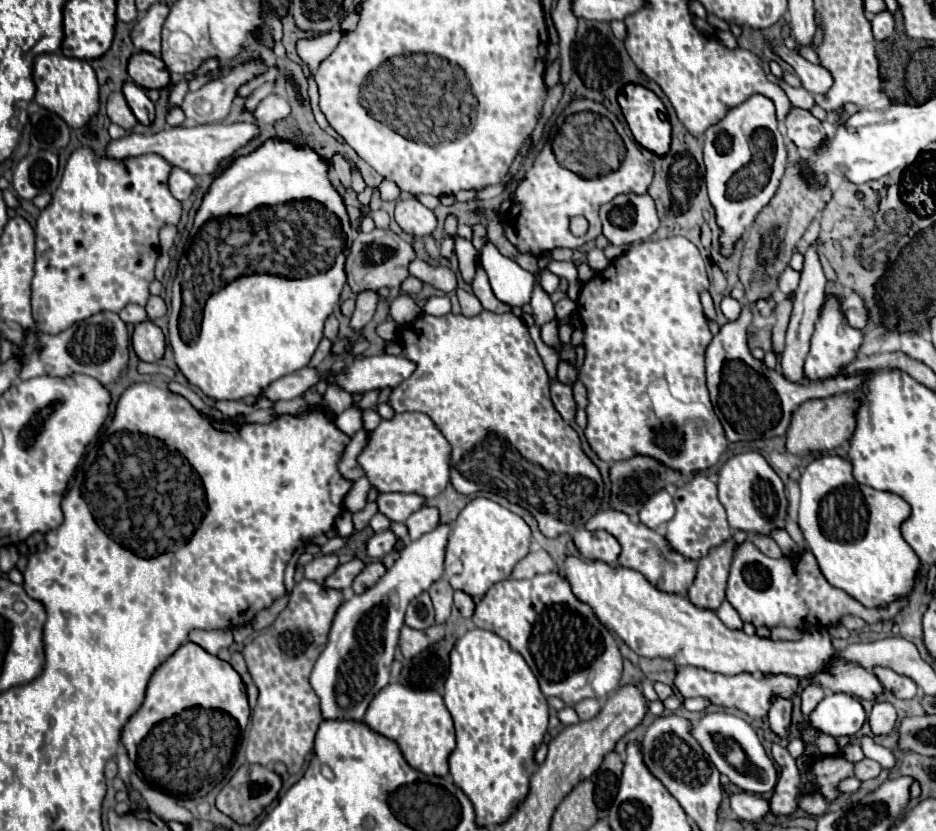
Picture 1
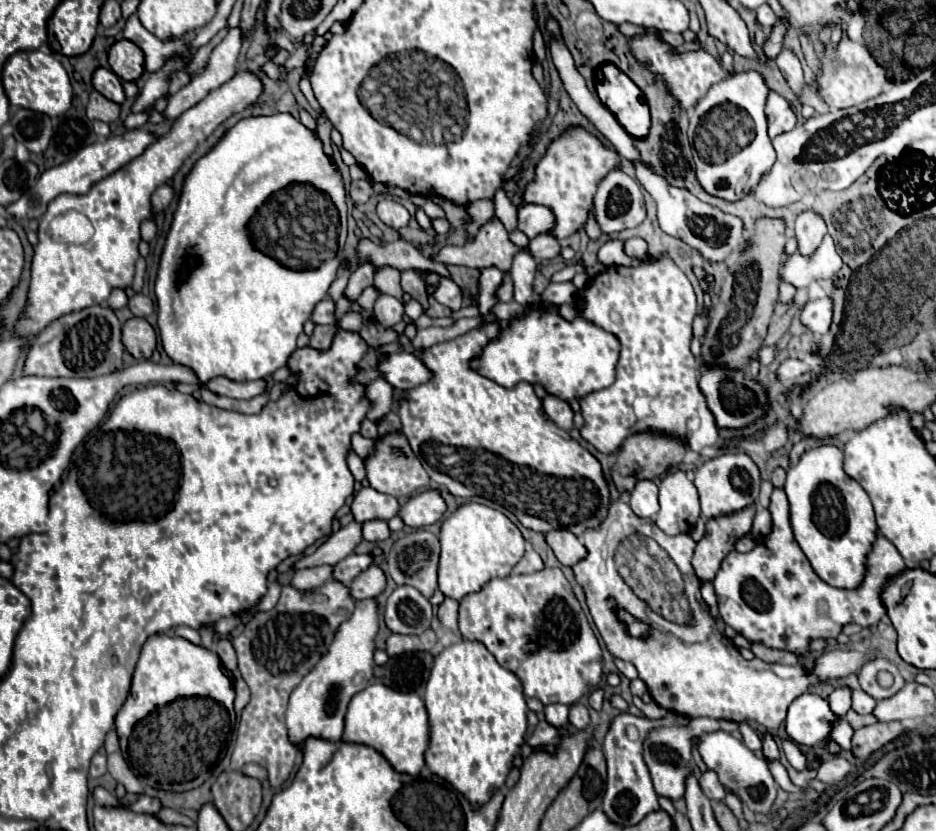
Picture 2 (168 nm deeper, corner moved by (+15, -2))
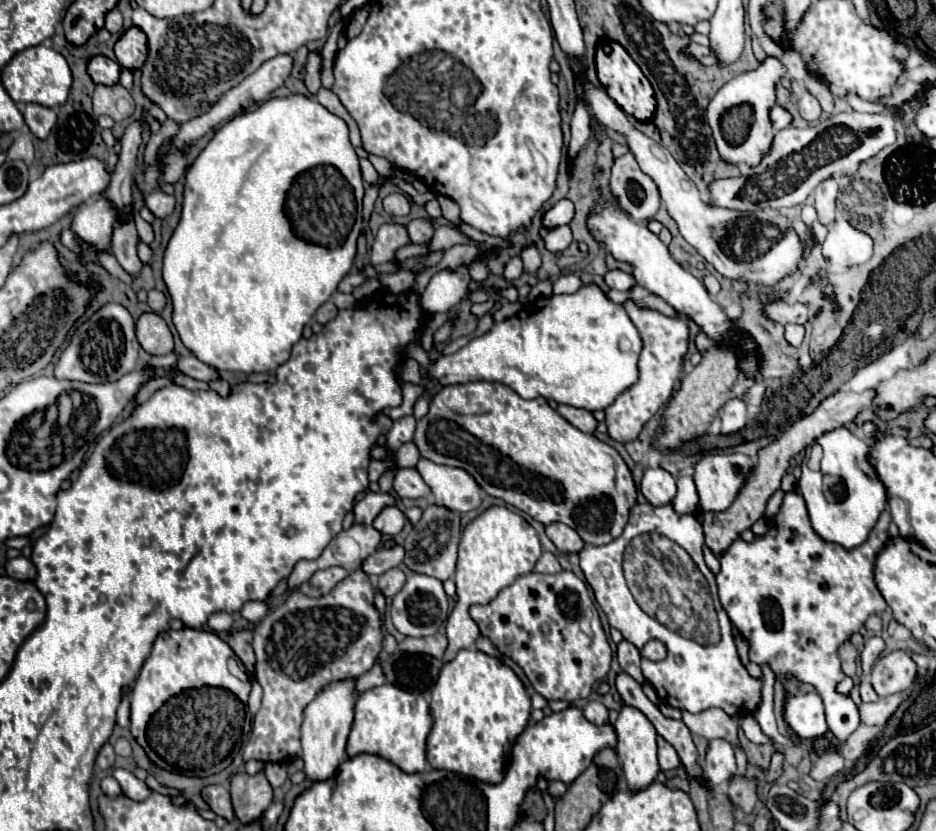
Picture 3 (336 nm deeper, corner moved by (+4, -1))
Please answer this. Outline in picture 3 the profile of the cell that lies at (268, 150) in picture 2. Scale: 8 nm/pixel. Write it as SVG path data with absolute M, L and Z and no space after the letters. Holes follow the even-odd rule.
M305 95L273 97L257 107L257 111L241 113L229 123L225 123L209 145L199 153L195 163L189 167L185 177L185 199L183 213L165 249L163 279L173 301L173 325L183 341L183 345L203 363L215 367L217 371L241 371L241 373L269 373L275 371L289 359L291 347L301 339L303 327L315 315L315 311L331 299L337 291L341 279L351 271L357 237L361 233L361 199L363 199L363 179L359 169L359 159L349 141L349 129L343 119L329 113L321 103Z

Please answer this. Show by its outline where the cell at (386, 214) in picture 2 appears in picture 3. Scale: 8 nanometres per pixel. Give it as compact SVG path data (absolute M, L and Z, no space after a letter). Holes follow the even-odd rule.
M391 193L383 199L383 209L393 217L405 217L405 215L409 215L411 205L403 193Z

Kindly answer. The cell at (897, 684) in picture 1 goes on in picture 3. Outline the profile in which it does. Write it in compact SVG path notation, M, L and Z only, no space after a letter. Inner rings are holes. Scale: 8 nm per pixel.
M905 651L881 657L871 671L871 685L879 697L889 697L911 689L915 683L915 663Z

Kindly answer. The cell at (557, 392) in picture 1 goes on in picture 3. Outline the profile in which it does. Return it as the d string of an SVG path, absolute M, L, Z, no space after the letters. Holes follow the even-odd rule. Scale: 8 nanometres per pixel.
M559 405L557 411L559 411L561 417L565 417L571 425L575 425L583 433L593 433L595 427L597 427L593 413L587 411L587 409L577 409L577 407L571 407L571 405Z

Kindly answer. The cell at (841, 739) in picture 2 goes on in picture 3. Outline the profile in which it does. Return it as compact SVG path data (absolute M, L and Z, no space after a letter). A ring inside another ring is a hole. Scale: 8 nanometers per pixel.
M791 491L785 493L773 527L763 537L755 537L753 543L737 539L719 557L719 599L731 623L749 641L749 659L769 665L777 677L795 677L815 685L825 703L829 731L837 741L847 741L861 723L859 709L851 697L835 691L835 685L845 677L837 647L857 633L867 617L887 609L875 585L875 557L891 537L889 521L889 513L883 511L869 539L847 551L825 543L813 531L803 497ZM799 511L803 511L803 517Z

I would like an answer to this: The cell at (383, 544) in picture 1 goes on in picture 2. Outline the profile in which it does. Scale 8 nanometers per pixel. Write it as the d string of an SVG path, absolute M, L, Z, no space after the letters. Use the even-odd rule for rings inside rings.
M384 520L364 522L362 532L364 532L364 540L368 540L368 542L380 542L380 540L386 540L390 536L390 528Z

